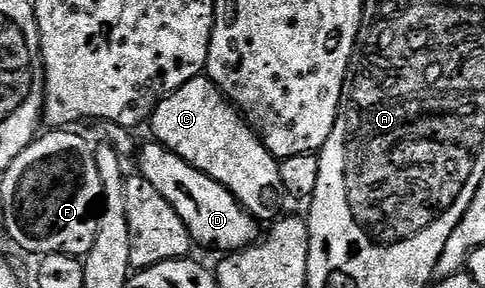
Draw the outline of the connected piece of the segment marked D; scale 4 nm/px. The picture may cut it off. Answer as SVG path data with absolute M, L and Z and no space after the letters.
M143 142L137 152L137 174L147 179L159 191L160 197L164 197L164 201L168 201L168 205L172 205L172 209L180 213L191 240L197 246L199 243L202 247L215 247L216 250L222 251L218 253L233 253L243 251L259 238L259 220L241 207L227 187L220 185L220 181L212 181L212 177L200 173L200 169L188 165L188 161L184 161L161 143L149 142Z

